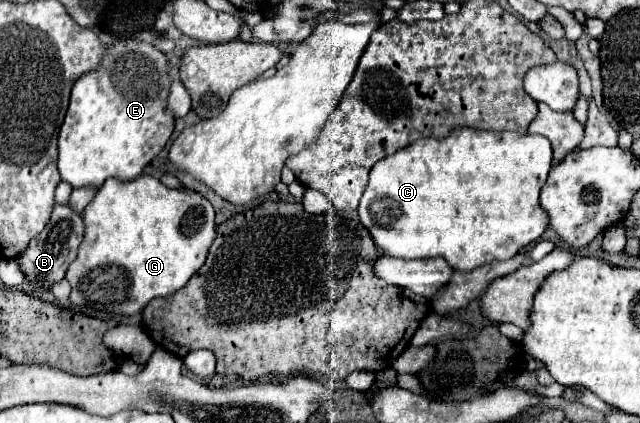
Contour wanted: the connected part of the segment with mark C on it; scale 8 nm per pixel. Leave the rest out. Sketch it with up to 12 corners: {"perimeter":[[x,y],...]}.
{"perimeter":[[460,128],[370,172],[380,254],[472,272],[542,238],[548,138]]}

